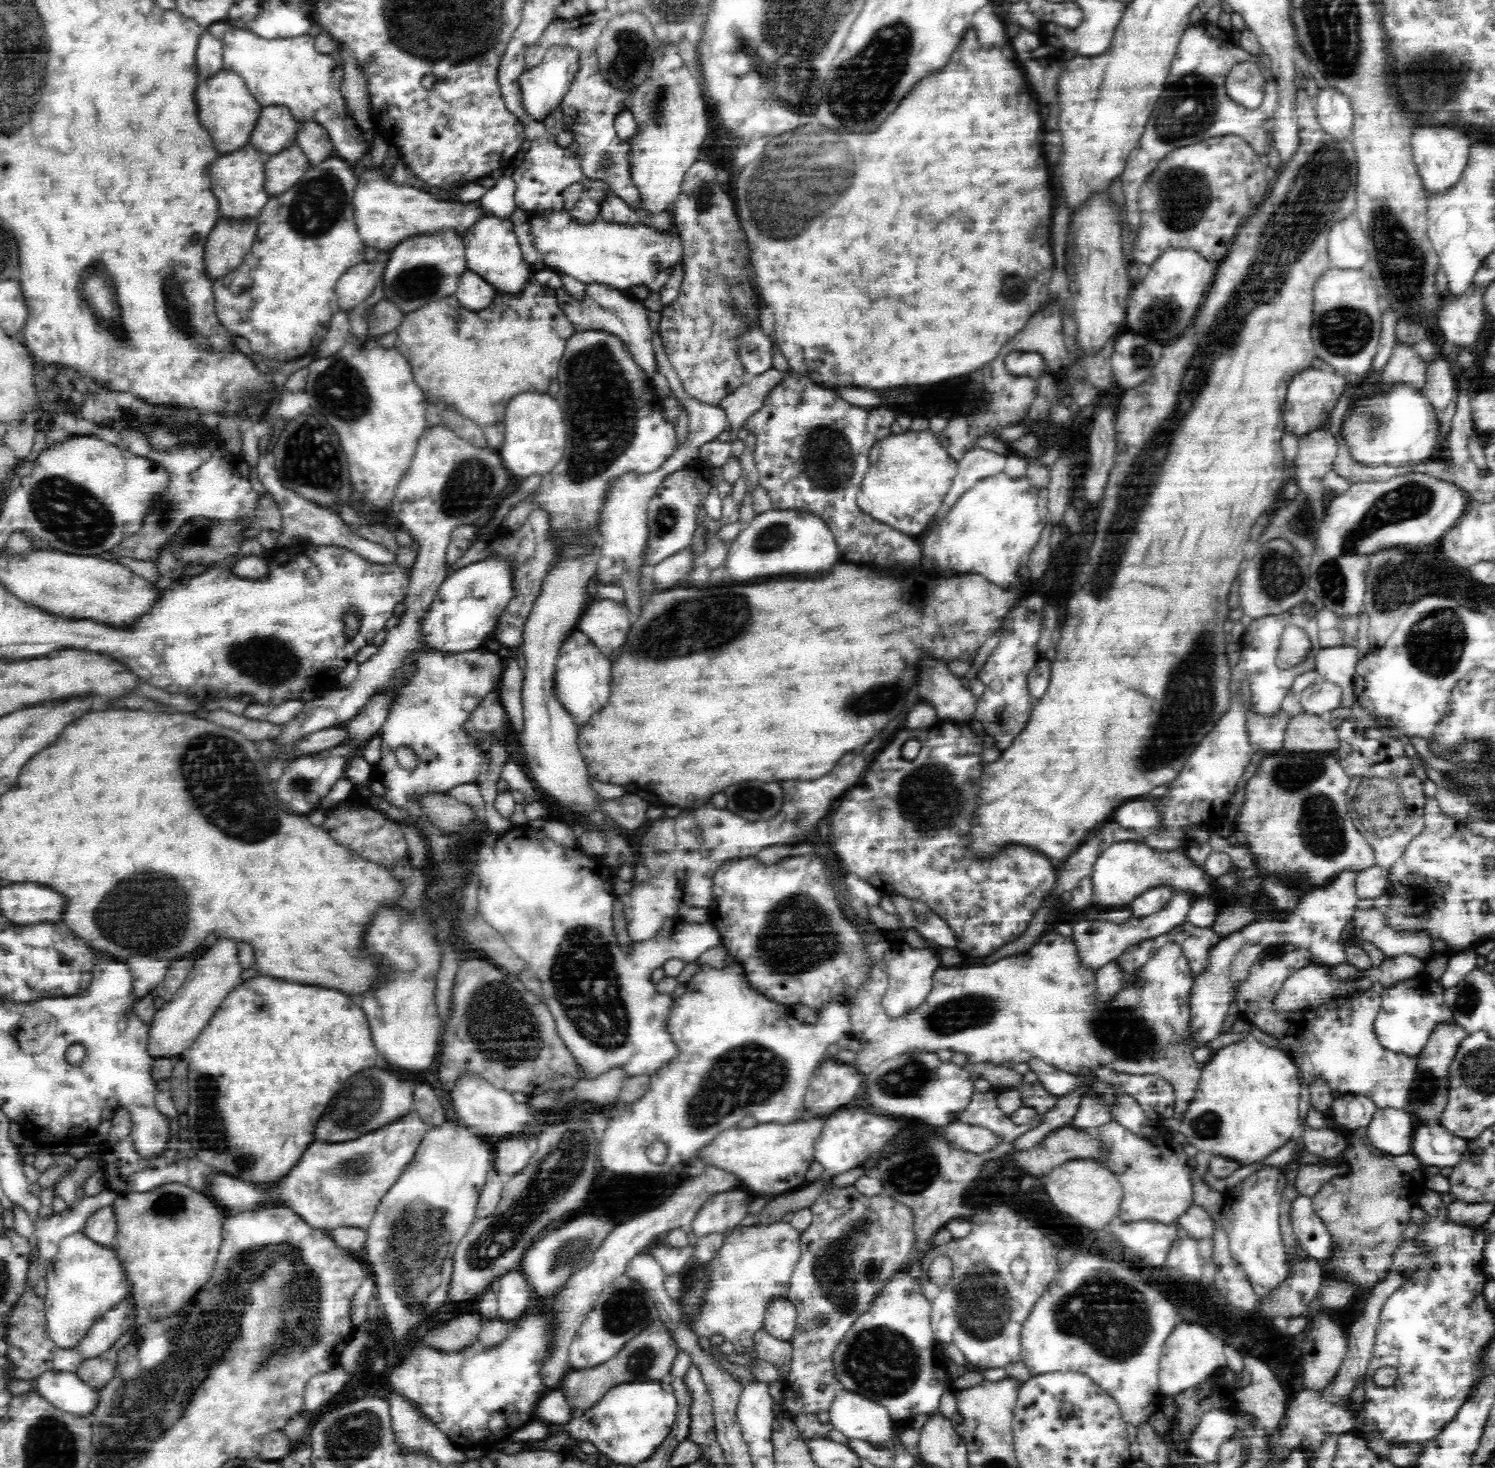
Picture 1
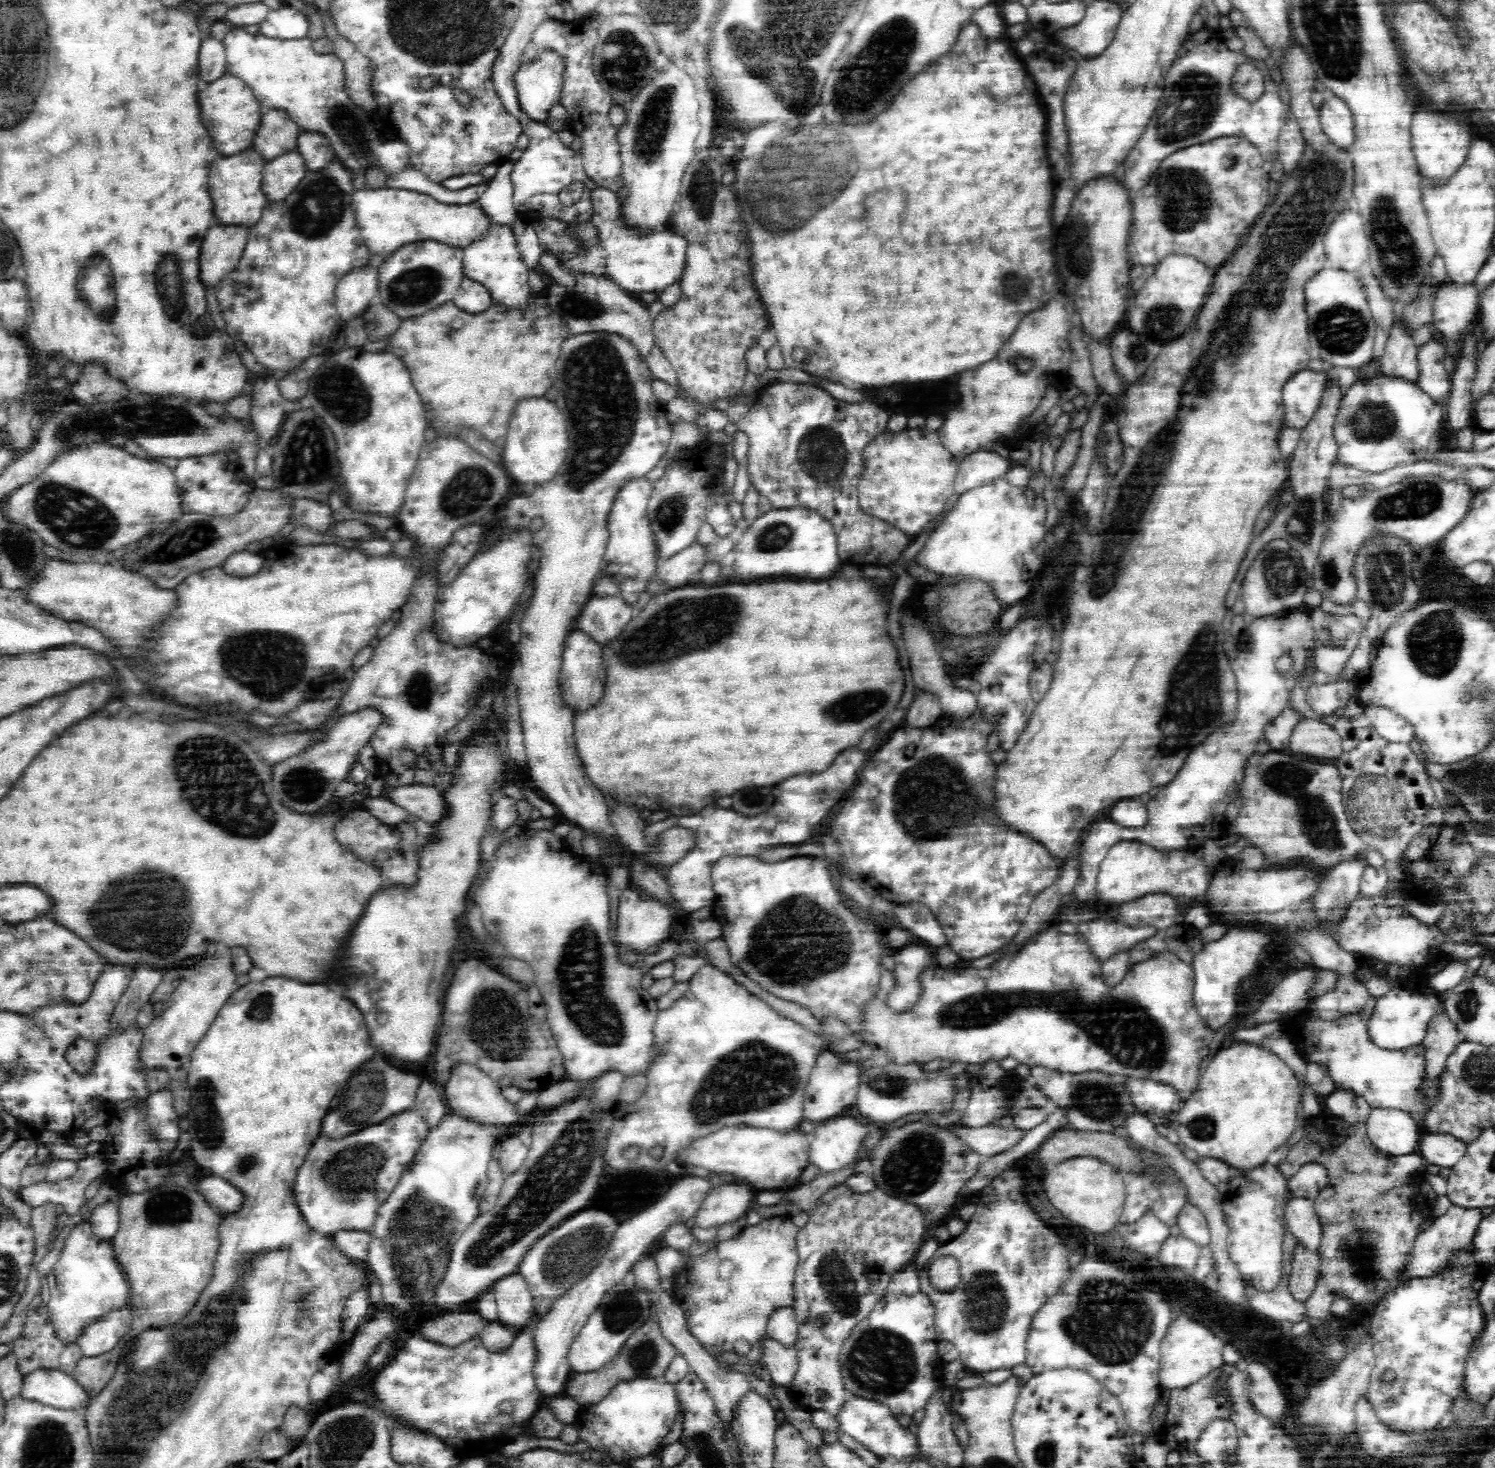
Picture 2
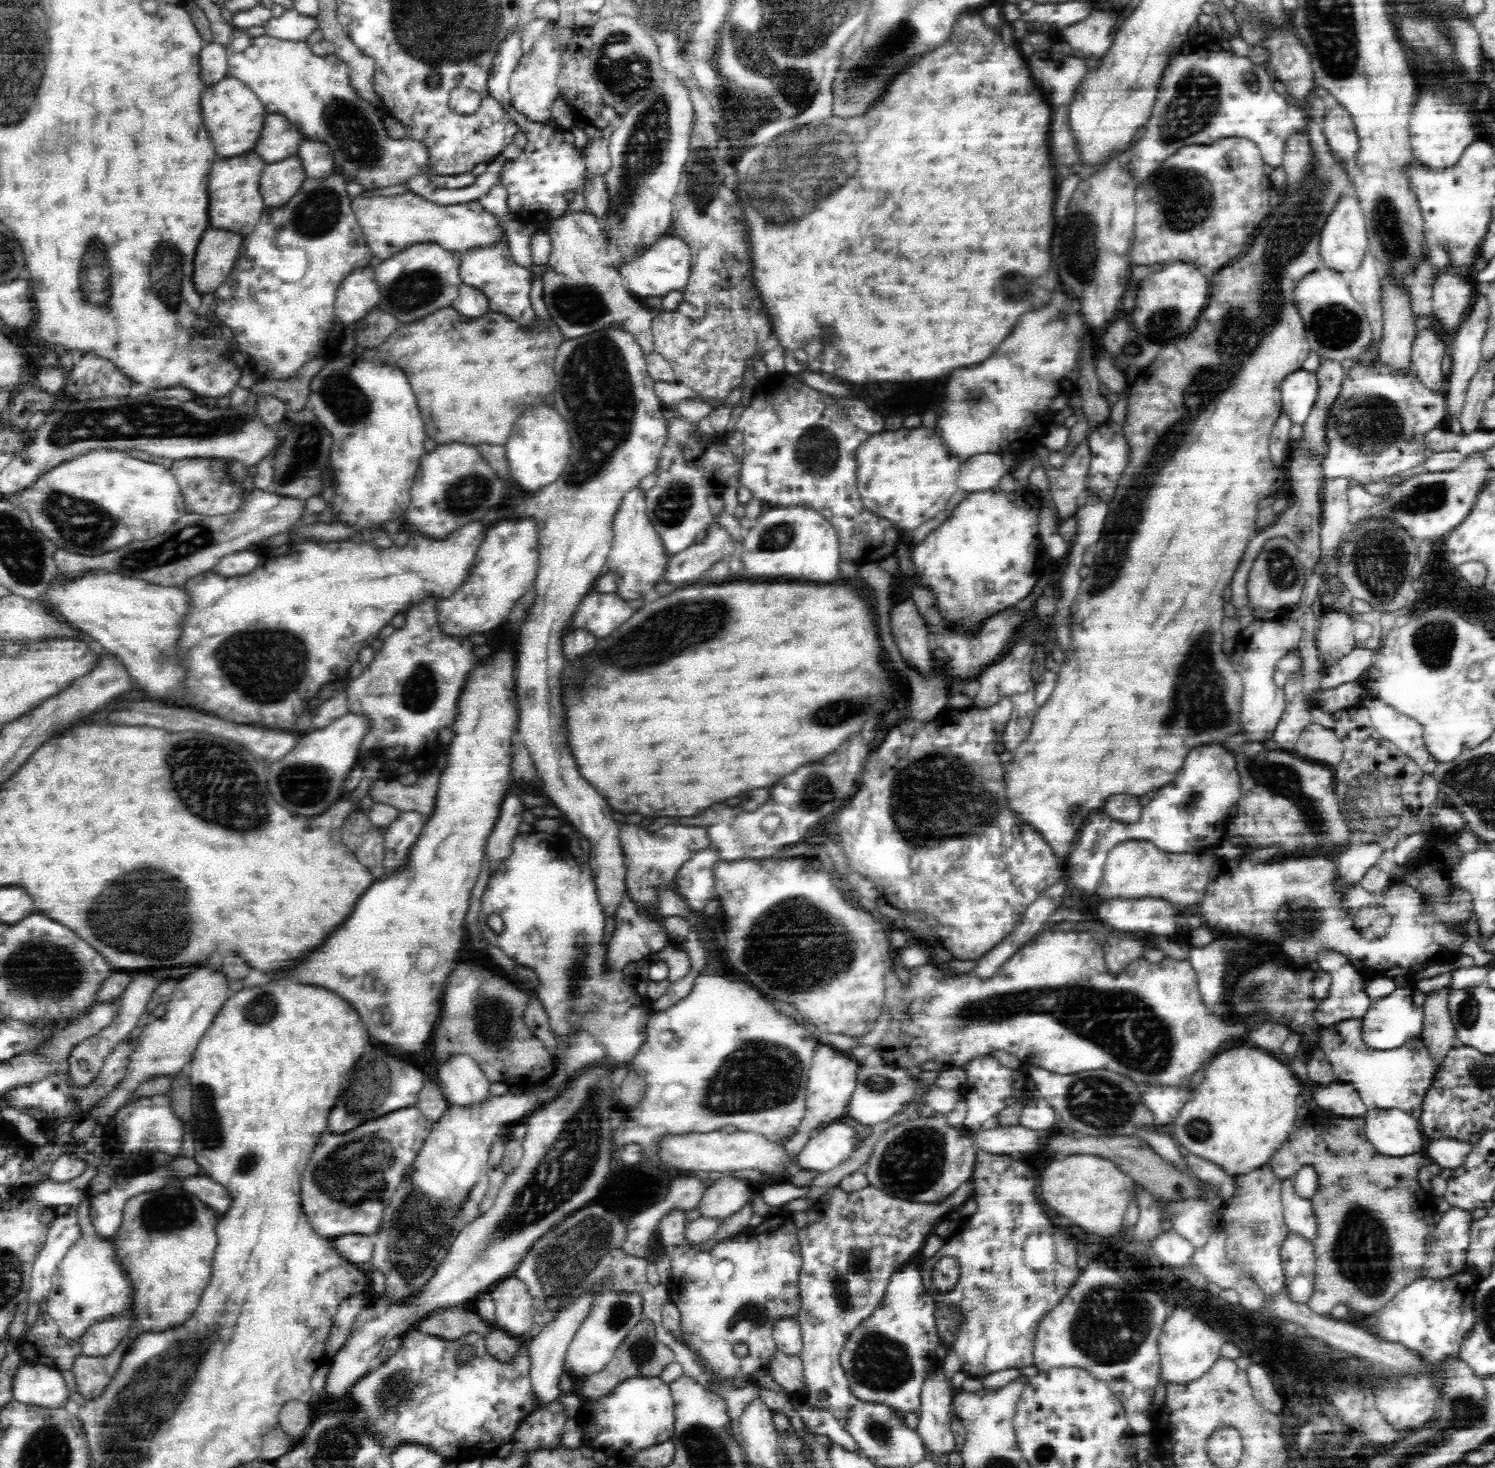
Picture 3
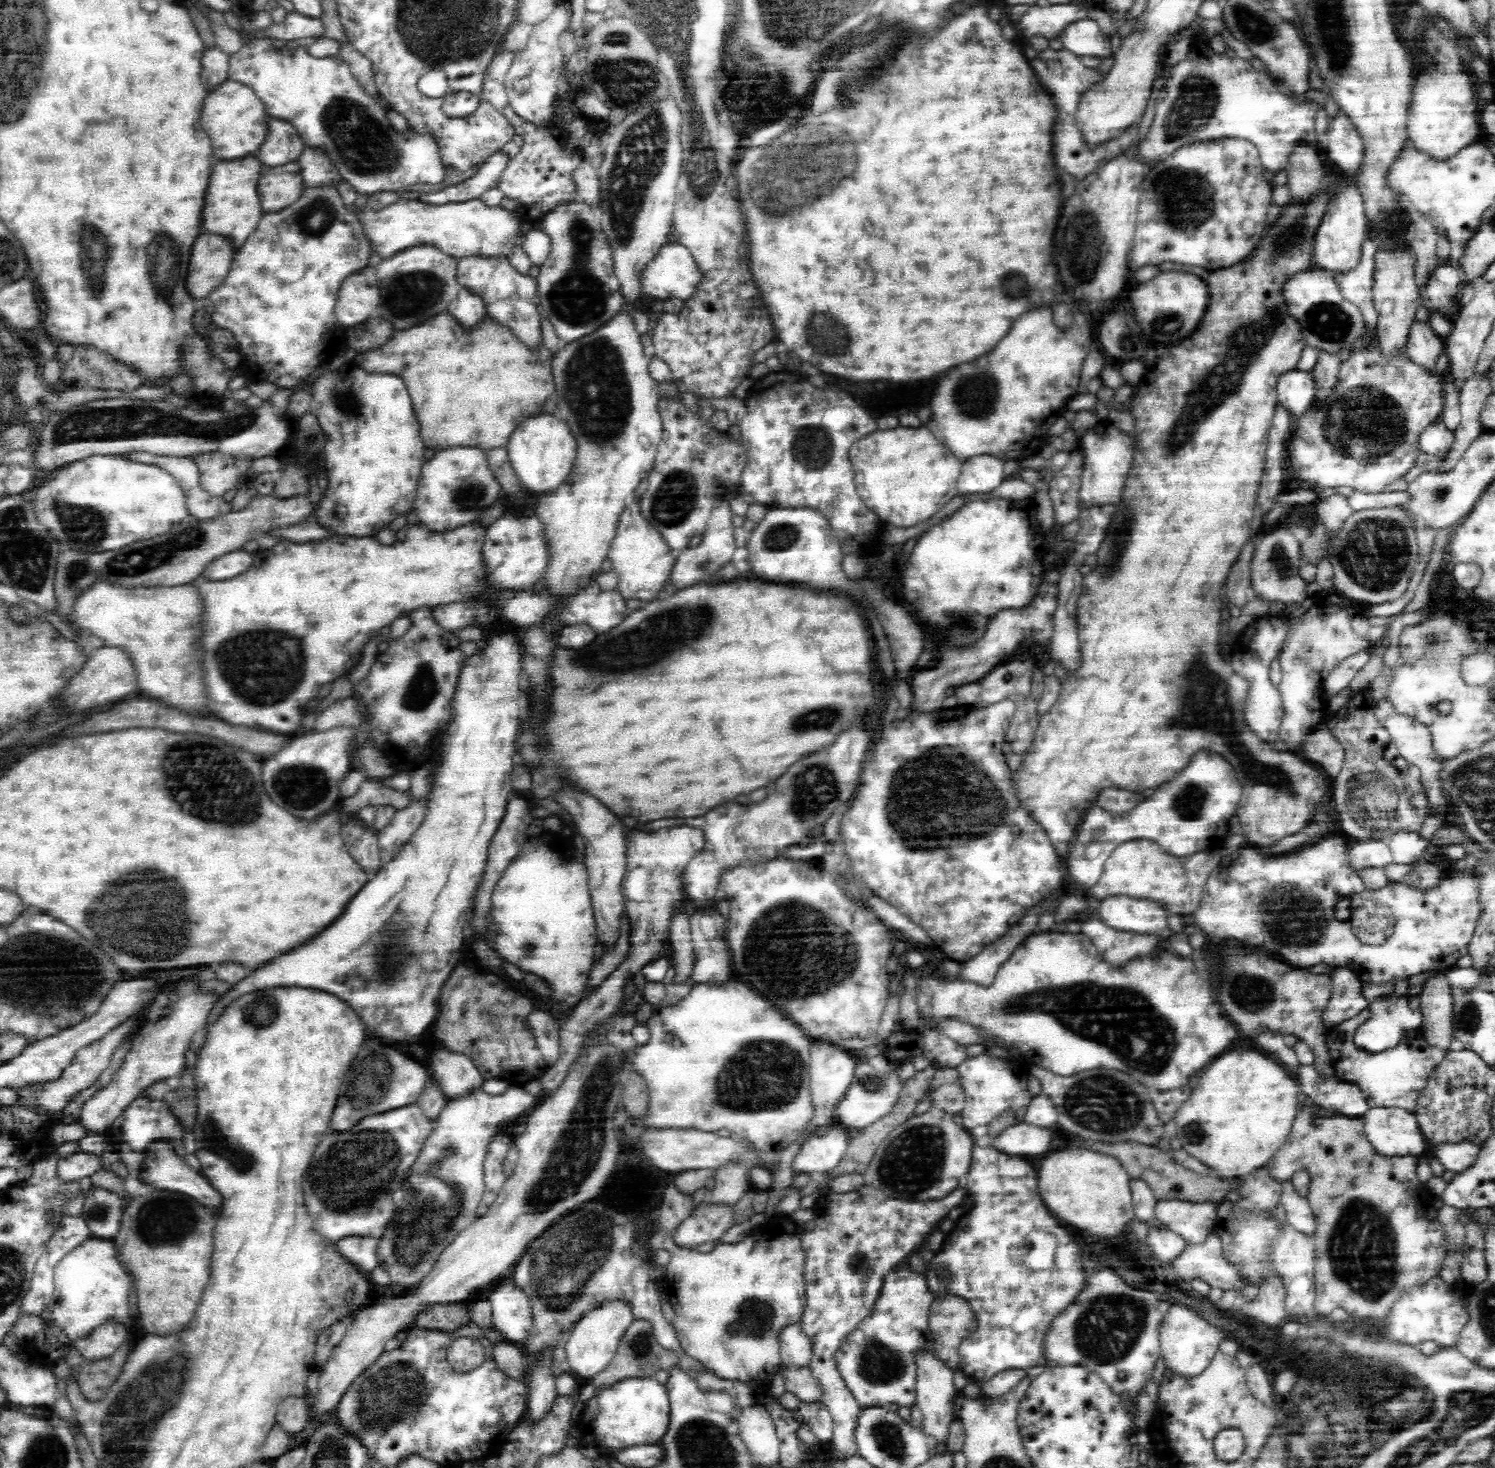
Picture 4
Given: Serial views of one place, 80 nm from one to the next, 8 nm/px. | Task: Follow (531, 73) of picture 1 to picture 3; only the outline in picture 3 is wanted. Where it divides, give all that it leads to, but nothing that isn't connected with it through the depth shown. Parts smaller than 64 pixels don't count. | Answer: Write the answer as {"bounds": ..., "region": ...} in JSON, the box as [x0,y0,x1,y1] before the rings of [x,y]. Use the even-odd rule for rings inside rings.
{"bounds":[508,20,562,124],"region":[[[556,20],[549,23],[540,36],[536,36],[530,52],[524,52],[508,79],[510,105],[535,123],[548,124],[553,101],[560,96],[557,77],[561,68],[562,50],[554,40],[554,36],[556,36]]]}

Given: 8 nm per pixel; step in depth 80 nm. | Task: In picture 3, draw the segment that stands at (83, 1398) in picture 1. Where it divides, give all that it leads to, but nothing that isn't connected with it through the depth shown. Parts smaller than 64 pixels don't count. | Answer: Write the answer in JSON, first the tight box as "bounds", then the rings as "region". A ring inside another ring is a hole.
{"bounds":[12,1362,69,1408],"region":[[[20,1362],[18,1371],[12,1377],[13,1399],[22,1404],[60,1408],[69,1400],[69,1389],[57,1369]]]}

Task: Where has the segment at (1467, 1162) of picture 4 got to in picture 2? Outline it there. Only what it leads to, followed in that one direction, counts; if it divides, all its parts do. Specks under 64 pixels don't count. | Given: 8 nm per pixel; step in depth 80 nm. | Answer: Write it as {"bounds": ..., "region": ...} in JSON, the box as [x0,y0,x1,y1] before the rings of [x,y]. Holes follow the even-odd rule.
{"bounds":[1417,1131,1467,1168],"region":[[[1422,1131],[1417,1152],[1426,1165],[1436,1164],[1452,1168],[1466,1154],[1467,1144],[1450,1134],[1434,1134]]]}

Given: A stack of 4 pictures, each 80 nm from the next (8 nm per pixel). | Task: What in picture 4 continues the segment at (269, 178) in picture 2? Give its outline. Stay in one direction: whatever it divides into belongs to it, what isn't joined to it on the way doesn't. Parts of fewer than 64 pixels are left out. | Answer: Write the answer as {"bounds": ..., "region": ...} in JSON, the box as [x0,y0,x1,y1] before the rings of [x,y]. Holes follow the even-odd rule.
{"bounds":[258,161,302,214],"region":[[[296,161],[274,167],[264,166],[258,180],[258,196],[264,214],[277,213],[294,204],[302,196],[302,191],[302,175]]]}

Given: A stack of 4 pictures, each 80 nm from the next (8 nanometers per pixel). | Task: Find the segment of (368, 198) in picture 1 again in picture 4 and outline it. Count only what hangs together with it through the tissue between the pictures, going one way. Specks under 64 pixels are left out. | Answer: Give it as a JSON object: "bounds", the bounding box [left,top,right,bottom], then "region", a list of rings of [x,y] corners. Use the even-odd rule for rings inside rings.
{"bounds":[357,198,551,267],"region":[[[480,198],[466,202],[450,201],[441,205],[406,200],[390,204],[380,212],[374,212],[370,208],[358,210],[357,217],[364,226],[365,235],[372,242],[371,250],[376,250],[383,259],[418,245],[434,245],[446,255],[458,259],[474,255],[509,258],[509,254],[520,245],[522,251],[528,255],[530,265],[542,267],[551,251],[551,239],[545,232],[532,229],[529,225],[526,232],[521,232],[525,221],[500,206],[484,204]]]}

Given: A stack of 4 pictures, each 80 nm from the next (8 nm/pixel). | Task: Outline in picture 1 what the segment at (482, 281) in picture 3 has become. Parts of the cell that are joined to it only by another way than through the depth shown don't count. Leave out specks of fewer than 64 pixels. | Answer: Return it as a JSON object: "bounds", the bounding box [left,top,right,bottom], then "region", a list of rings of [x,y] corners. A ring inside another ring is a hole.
{"bounds":[465,214,533,297],"region":[[[484,214],[465,234],[466,269],[478,273],[483,280],[489,282],[497,290],[499,296],[519,297],[520,293],[532,282],[533,271],[524,261],[518,238],[514,235],[514,227],[510,220],[500,220],[492,215]]]}

